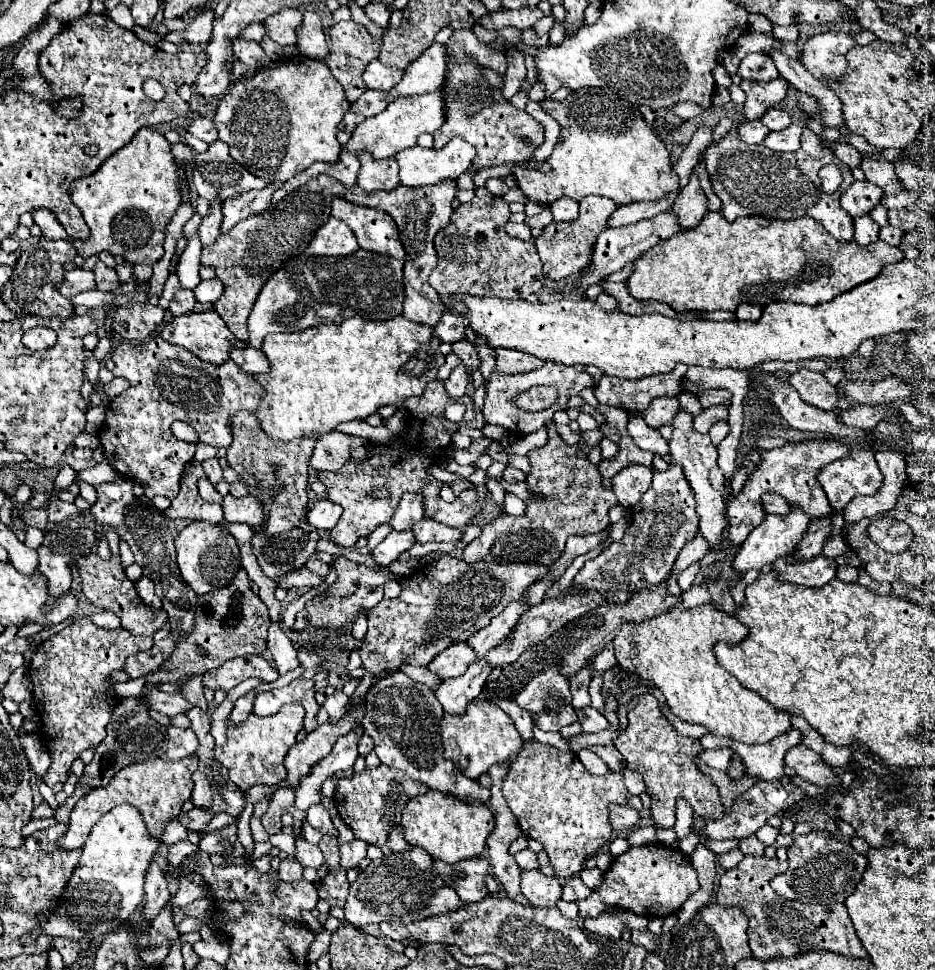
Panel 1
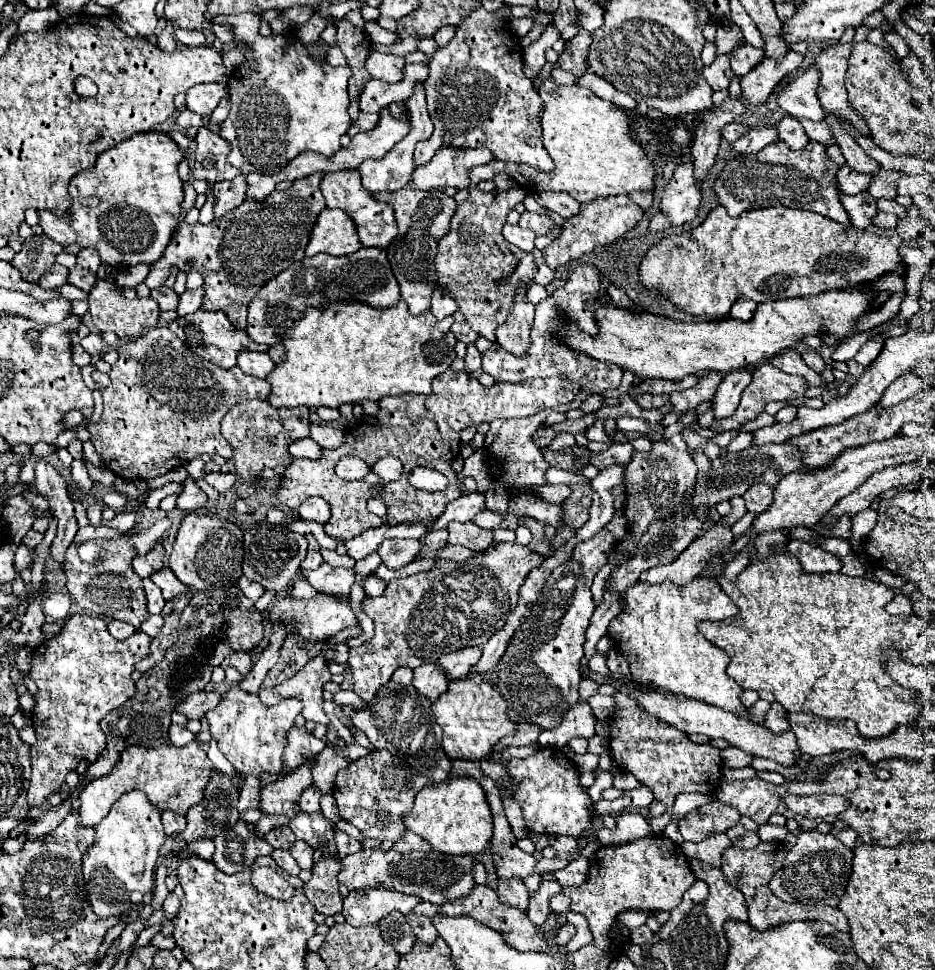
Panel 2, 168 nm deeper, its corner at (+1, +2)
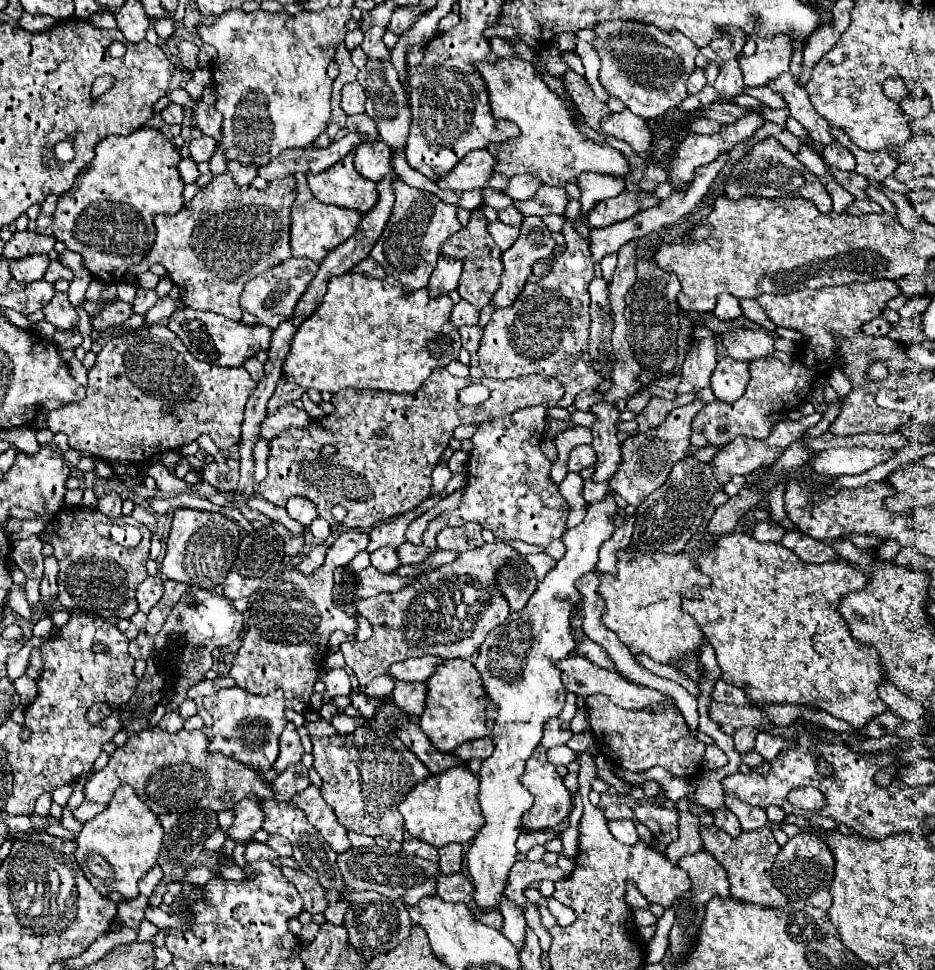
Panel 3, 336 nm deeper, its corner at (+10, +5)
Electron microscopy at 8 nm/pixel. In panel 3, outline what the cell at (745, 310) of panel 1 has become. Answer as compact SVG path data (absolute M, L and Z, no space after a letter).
M722 293L722 295L718 295L718 301L716 301L716 307L714 307L712 313L714 313L718 319L728 321L728 319L740 317L740 315L742 315L742 309L740 309L740 303L738 303L738 299L736 299L734 295Z

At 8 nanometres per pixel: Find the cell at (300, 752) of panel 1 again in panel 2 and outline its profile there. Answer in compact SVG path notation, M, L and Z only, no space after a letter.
M305 756L295 770L283 772L275 782L261 790L261 810L265 814L285 814L293 818L299 812L301 794L313 784L311 770L317 756Z

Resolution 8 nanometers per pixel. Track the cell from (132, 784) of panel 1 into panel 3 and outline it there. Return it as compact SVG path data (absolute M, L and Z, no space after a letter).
M150 727L146 731L130 735L126 745L118 747L110 755L108 765L100 773L92 775L92 779L88 779L88 783L84 787L86 801L108 805L116 787L120 787L124 783L134 787L136 795L156 815L160 815L160 813L186 813L186 811L196 809L196 807L210 807L212 811L232 809L238 801L252 797L252 795L262 797L262 799L274 799L272 783L264 781L258 771L254 771L252 767L248 767L244 763L232 761L224 753L210 753L208 751L208 737L204 735L204 731L186 731L186 729L180 729L178 733L168 733L168 731L162 731L162 727Z

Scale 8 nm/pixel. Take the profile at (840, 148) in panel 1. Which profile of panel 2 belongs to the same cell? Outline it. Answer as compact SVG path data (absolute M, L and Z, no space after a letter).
M801 120L803 128L807 130L807 136L811 140L817 140L825 146L833 146L835 144L835 138L833 138L833 132L831 128L827 126L827 122L811 122L811 120Z

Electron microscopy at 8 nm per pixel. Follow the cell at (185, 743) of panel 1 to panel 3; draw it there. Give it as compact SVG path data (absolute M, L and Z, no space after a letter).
M178 711L166 713L166 715L160 719L160 727L164 727L166 731L180 731L182 725L184 725L184 719L180 717Z

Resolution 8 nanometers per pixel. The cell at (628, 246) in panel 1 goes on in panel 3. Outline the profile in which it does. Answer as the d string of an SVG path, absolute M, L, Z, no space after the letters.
M748 111L746 115L742 115L740 119L736 119L736 123L730 123L730 125L722 125L718 133L714 135L690 135L682 141L680 149L678 149L678 157L674 159L672 163L672 171L670 171L670 181L674 187L686 187L690 181L692 181L692 175L694 175L694 169L700 167L700 165L706 165L710 161L714 161L718 155L722 153L728 153L736 143L742 143L746 141L758 127L764 125L764 119L762 119L762 113L760 111Z

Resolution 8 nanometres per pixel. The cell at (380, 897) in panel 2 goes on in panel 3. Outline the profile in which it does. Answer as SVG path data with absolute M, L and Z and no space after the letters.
M336 901L334 905L328 905L324 909L324 919L326 923L330 925L342 925L344 923L344 913L346 909L350 909L350 903L344 903L344 901Z

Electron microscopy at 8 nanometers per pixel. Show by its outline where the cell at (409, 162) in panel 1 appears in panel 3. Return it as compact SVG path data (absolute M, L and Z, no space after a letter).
M486 149L470 151L444 179L438 181L442 189L468 191L468 189L486 189L490 175L494 173L496 157Z

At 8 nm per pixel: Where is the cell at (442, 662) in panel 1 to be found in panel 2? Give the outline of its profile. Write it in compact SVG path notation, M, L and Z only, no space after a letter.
M439 662L417 668L415 678L413 678L413 686L421 694L425 694L431 702L435 702L449 688L449 682L451 682L451 678L445 674L445 670Z

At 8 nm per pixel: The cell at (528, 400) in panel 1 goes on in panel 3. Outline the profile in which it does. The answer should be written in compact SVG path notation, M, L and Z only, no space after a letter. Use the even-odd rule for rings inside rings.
M436 369L432 375L422 383L420 391L416 393L386 393L386 391L338 391L332 395L330 403L334 405L334 413L316 417L308 423L308 427L298 429L290 427L288 431L280 433L270 441L270 455L268 455L268 477L258 483L260 495L274 503L276 507L284 507L286 501L294 495L306 497L316 505L318 517L326 519L332 527L360 527L368 529L374 527L382 519L390 519L396 515L404 515L410 509L418 507L424 499L430 495L432 485L432 471L440 461L442 451L448 447L448 441L454 435L454 429L458 425L466 423L482 423L492 417L504 417L518 409L530 407L530 405L542 405L542 403L556 403L564 395L564 387L560 387L558 379L546 377L546 375L528 375L520 379L480 379L490 389L490 399L466 407L458 401L458 389L470 385L472 377L452 377L446 369ZM324 445L332 445L338 451L332 457L322 457L320 449ZM336 505L342 505L346 509L346 517L342 521L336 521L332 515L332 509Z

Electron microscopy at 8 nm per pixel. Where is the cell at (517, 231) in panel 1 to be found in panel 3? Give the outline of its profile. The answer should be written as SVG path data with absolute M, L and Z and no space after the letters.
M496 221L496 223L490 223L490 225L488 225L488 233L490 233L492 239L496 241L498 249L500 249L500 251L506 251L506 249L512 247L512 243L516 241L516 235L520 235L520 229Z

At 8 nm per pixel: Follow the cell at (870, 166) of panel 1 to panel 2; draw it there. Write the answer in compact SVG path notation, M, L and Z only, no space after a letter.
M827 114L825 122L831 126L831 130L833 130L833 134L835 134L835 142L837 142L837 146L841 148L841 152L843 152L843 156L845 156L845 160L847 160L847 166L851 166L851 168L857 170L857 172L863 172L863 174L869 174L869 176L877 176L877 172L879 172L879 162L875 162L873 158L869 158L869 156L857 146L857 142L855 142L849 134L845 134L845 132L841 130L841 126L835 122L833 116Z

